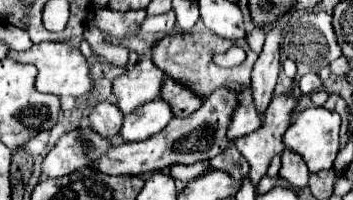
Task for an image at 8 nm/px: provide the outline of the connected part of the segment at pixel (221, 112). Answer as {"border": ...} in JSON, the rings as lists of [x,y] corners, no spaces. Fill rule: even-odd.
{"border":[[[227,88],[215,90],[215,94],[211,94],[201,104],[201,108],[195,114],[191,114],[189,118],[185,118],[185,120],[173,118],[159,134],[155,134],[147,140],[111,146],[111,150],[107,154],[103,154],[103,158],[99,158],[99,162],[95,162],[93,168],[103,174],[111,174],[111,176],[129,174],[129,176],[147,178],[149,172],[169,168],[171,164],[195,164],[197,160],[209,160],[217,154],[221,154],[223,148],[229,144],[225,138],[225,130],[231,120],[231,114],[237,106],[239,106],[239,102],[233,92],[229,92]]]}

